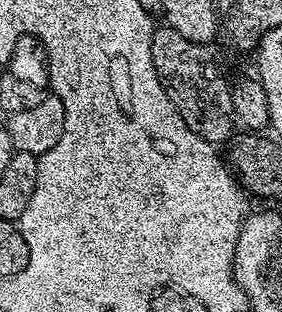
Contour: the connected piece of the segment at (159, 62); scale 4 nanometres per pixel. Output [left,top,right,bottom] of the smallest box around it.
[150,24,234,143]

